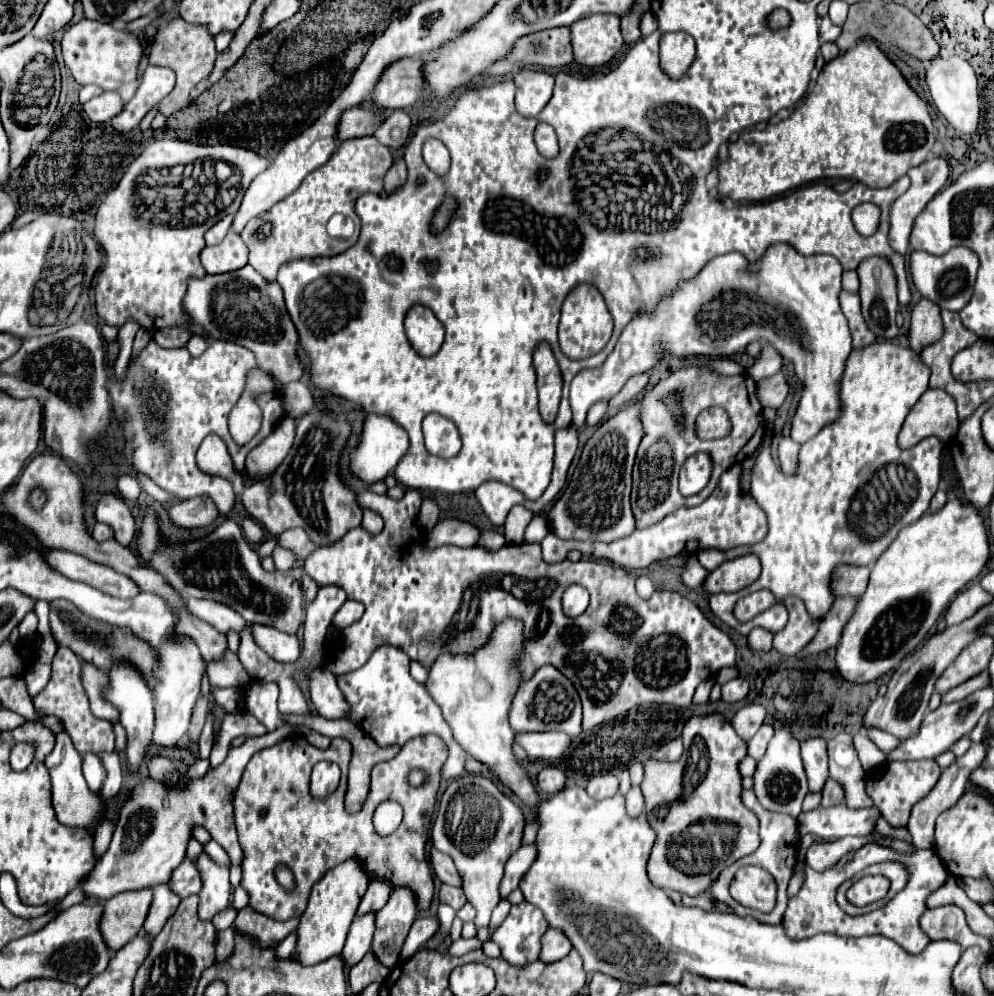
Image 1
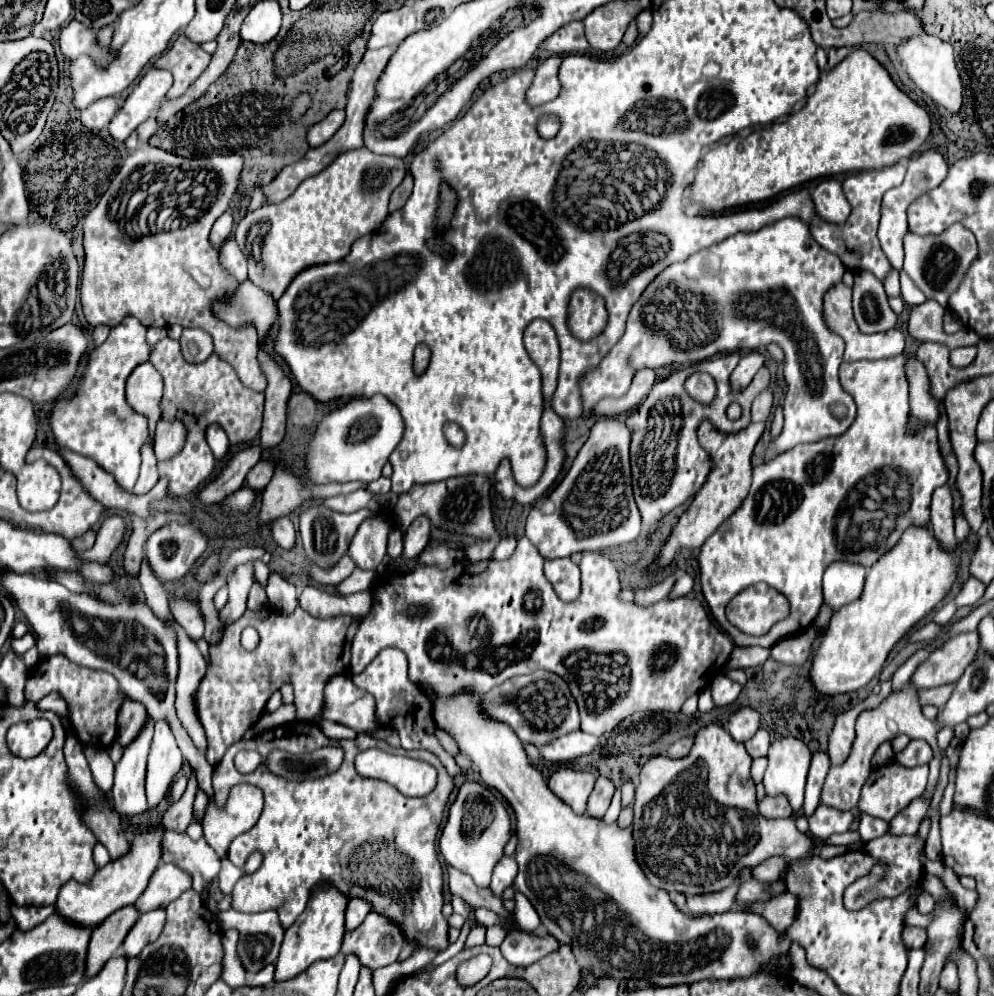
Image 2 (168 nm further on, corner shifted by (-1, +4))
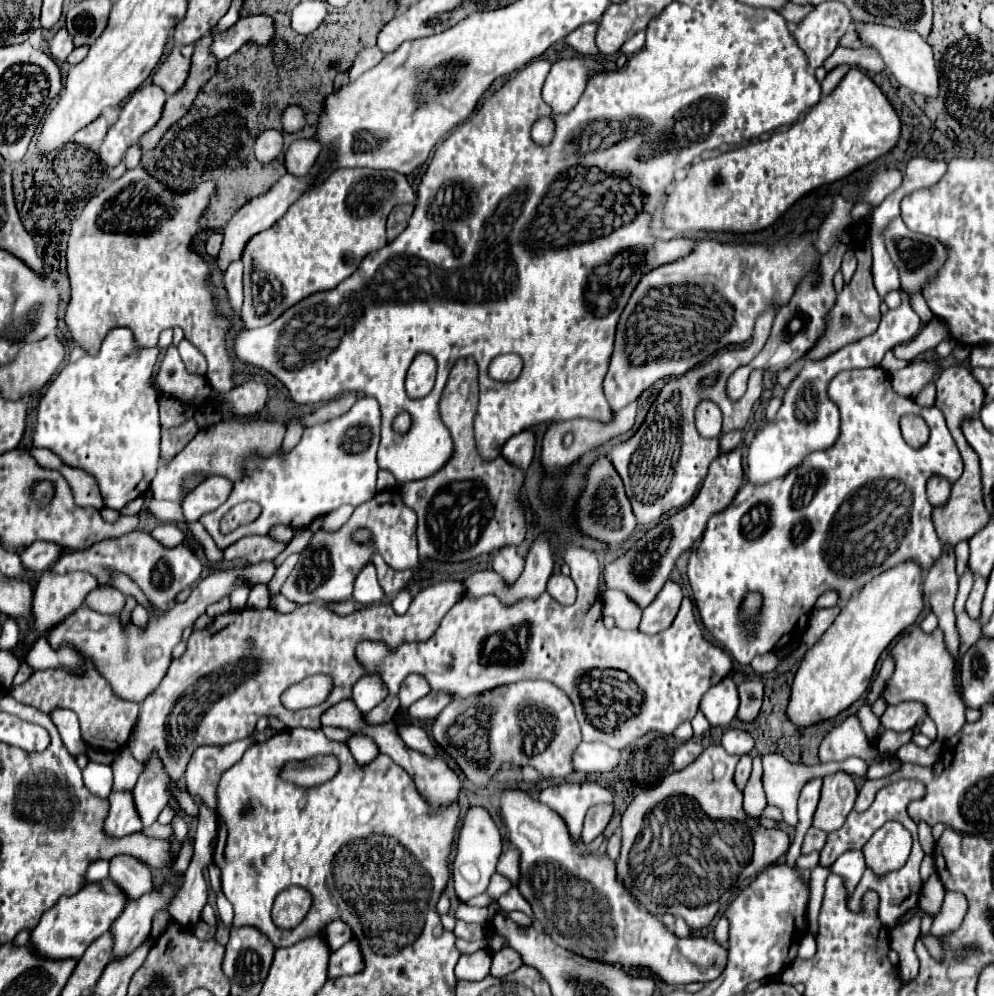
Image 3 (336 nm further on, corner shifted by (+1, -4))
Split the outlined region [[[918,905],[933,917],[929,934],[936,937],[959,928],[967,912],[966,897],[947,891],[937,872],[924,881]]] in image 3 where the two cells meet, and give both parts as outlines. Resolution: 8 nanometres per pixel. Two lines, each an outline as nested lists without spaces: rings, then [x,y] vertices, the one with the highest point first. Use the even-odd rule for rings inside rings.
[[[932,873],[924,881],[922,891],[920,892],[918,905],[921,911],[927,912],[932,917],[936,916],[942,906],[946,891],[947,889],[944,888],[939,873]]]
[[[946,891],[938,914],[933,916],[934,921],[930,926],[929,934],[939,937],[939,935],[956,930],[962,924],[966,912],[966,897],[961,893]]]

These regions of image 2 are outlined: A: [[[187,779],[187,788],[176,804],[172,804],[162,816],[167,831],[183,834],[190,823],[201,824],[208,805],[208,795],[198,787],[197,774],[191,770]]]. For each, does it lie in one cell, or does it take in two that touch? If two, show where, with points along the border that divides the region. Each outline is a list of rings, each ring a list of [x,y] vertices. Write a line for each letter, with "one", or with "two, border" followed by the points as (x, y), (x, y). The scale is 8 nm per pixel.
A: two, border (199, 788), (195, 792), (191, 804), (191, 818), (194, 821)

